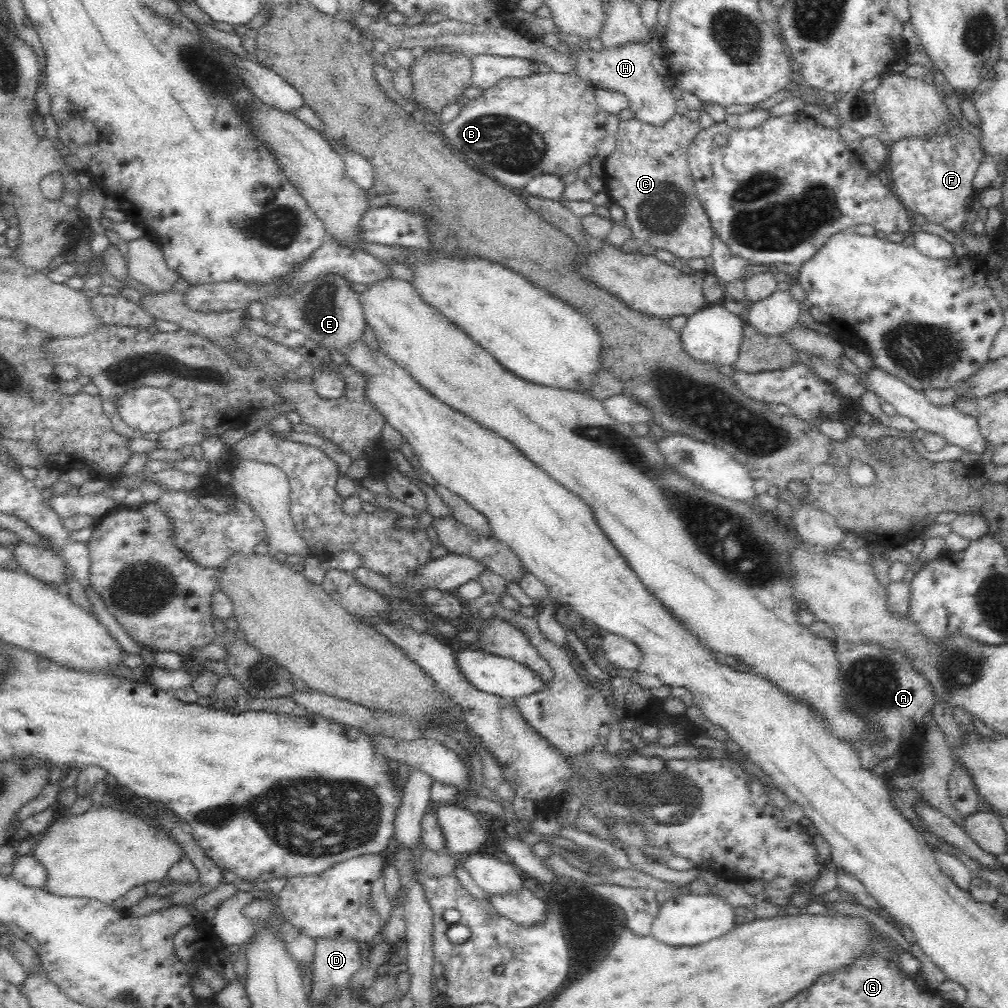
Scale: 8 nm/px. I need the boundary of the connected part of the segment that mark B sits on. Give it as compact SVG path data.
M554 70L549 73L534 73L524 78L506 77L498 80L490 88L483 89L481 95L468 100L466 104L460 105L459 113L451 121L442 123L439 133L449 146L461 154L470 166L480 170L483 174L498 181L506 188L522 188L525 187L530 179L538 175L556 175L557 177L564 176L569 172L575 172L583 164L589 164L591 159L596 157L601 140L606 136L606 116L607 112L599 107L594 94L593 88L586 84L578 75L566 75Z

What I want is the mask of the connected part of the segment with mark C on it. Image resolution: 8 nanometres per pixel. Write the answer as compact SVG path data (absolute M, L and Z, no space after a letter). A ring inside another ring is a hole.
M675 113L675 115L662 126L652 126L641 120L619 119L617 139L614 151L603 160L603 172L608 176L604 178L606 192L611 202L621 206L626 213L622 221L624 227L630 229L633 239L639 245L646 244L656 250L668 251L682 259L685 263L688 260L701 258L706 259L712 254L713 229L709 217L699 199L695 180L689 167L688 149L692 141L703 128L699 121L693 121L687 115Z

